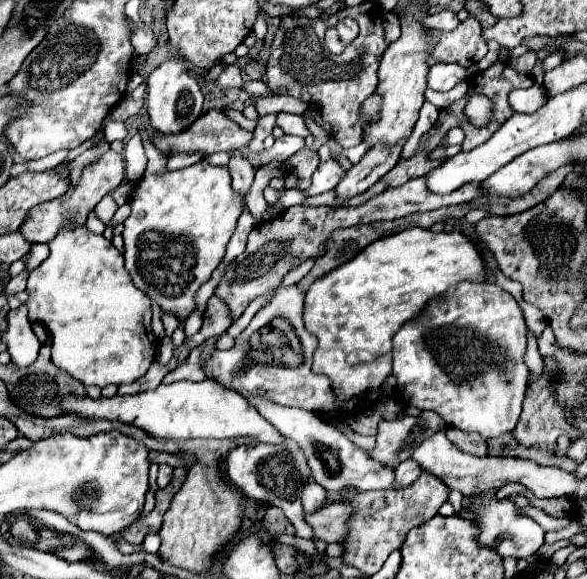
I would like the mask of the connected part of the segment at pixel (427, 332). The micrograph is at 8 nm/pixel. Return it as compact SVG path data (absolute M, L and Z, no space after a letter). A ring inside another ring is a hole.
M459 283L457 289L441 299L435 299L427 305L427 309L423 311L423 315L419 315L419 319L409 321L403 329L399 329L393 337L393 375L397 377L397 389L399 393L405 397L403 401L407 405L415 405L419 409L429 409L435 411L443 417L443 421L449 427L457 427L461 431L473 433L477 431L483 439L493 439L499 437L503 433L511 433L519 421L521 415L521 405L525 399L525 391L527 391L527 381L529 381L529 369L523 363L523 355L527 349L527 327L525 327L525 319L523 319L523 311L519 307L519 303L513 299L511 293L503 291L499 285L495 283Z

